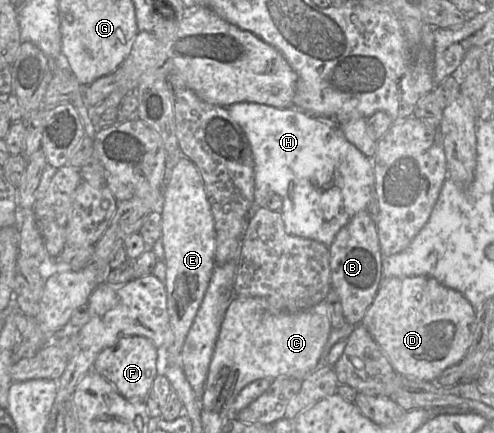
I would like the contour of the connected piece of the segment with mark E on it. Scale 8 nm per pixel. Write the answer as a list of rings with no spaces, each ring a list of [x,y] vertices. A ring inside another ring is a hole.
[[[180,156],[172,168],[170,178],[163,189],[164,204],[161,212],[162,217],[162,241],[165,250],[166,264],[166,292],[167,310],[169,316],[169,328],[167,330],[163,345],[158,348],[157,371],[164,374],[168,363],[180,363],[182,348],[187,334],[194,322],[195,316],[204,298],[206,290],[216,265],[216,231],[215,222],[211,212],[203,179],[191,160]]]

